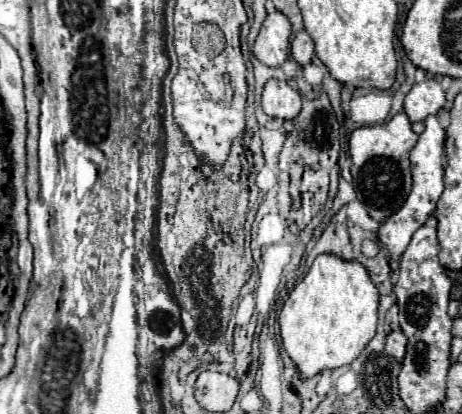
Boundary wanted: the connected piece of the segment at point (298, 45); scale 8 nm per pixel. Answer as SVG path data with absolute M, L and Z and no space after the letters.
M302 29L302 31L298 31L298 33L294 35L292 55L294 55L294 59L296 59L300 65L310 63L312 55L314 55L314 41L312 41L312 37L306 33L306 29Z

